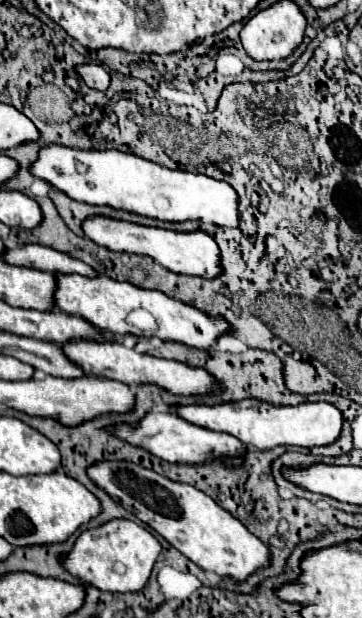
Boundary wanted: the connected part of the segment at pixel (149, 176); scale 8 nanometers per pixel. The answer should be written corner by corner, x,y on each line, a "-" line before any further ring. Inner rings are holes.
54,144
40,150
32,174
66,192
72,200
94,206
110,206
164,222
198,220
226,228
240,224
238,194
230,184
204,174
170,170
120,150
76,150

